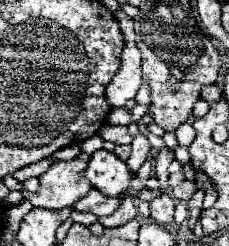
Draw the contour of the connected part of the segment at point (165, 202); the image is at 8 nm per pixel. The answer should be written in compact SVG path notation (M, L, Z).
M166 193L150 201L150 217L160 225L170 225L174 215L174 199Z

